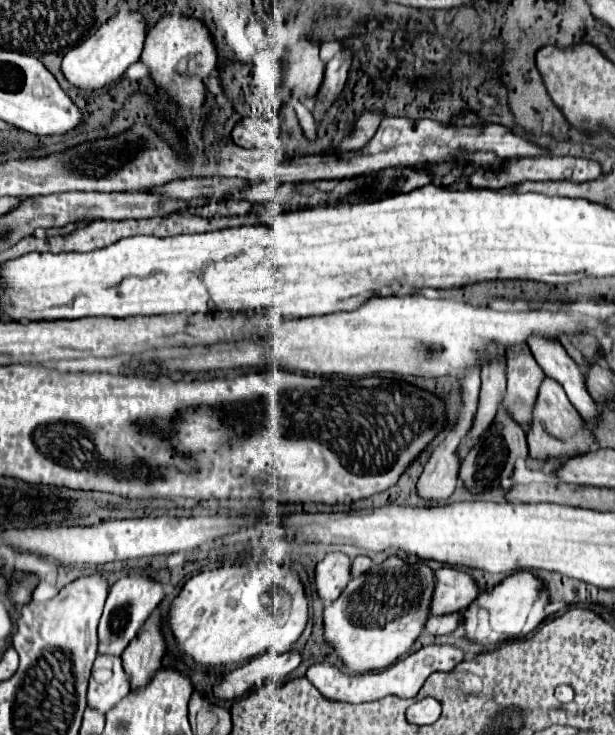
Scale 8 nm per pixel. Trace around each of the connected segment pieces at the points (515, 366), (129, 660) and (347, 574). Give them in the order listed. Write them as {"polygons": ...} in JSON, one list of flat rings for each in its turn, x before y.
{"polygons":[[[511,346,507,354,507,394,503,406,521,426,529,422,529,408,533,406,533,396,537,396,541,380,543,372,535,364,529,346]],[[153,614,121,656,123,668,131,680,131,690,139,690,151,682,161,666,163,652,165,642,159,630,159,616]],[[331,552,315,568,317,596,325,606,335,602,343,592,345,584,351,580,351,560,341,552]]]}

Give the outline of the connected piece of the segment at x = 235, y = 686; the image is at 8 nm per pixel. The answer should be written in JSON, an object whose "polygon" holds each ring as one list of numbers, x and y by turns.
{"polygon":[[295,650,281,654,277,658,273,656,253,658,249,664,243,664,241,668,225,674,223,680,213,686,213,696,217,700,235,700,235,698,239,700,251,688,261,686,267,678,277,684,283,682,285,676,299,666,299,662,301,656]]}

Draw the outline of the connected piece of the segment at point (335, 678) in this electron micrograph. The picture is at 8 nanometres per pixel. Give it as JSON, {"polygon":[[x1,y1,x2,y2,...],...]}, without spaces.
{"polygon":[[425,646,407,658,395,662,393,666,381,670,381,672,369,672,369,674,357,674,357,676,347,676,333,668,331,664,315,664,307,670,307,678,313,682,313,686,329,700,341,700,349,704,361,704,361,702,371,702,385,698,389,694,399,696,399,698,415,698,427,680,429,674,433,672,449,672,463,660,463,652,455,646]]}

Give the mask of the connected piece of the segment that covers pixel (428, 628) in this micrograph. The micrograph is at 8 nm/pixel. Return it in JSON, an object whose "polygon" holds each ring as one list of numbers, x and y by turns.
{"polygon":[[461,612,449,614,449,616,431,616,425,622,423,634,427,634,427,636,445,636,445,634,453,632,459,624,461,624]]}

